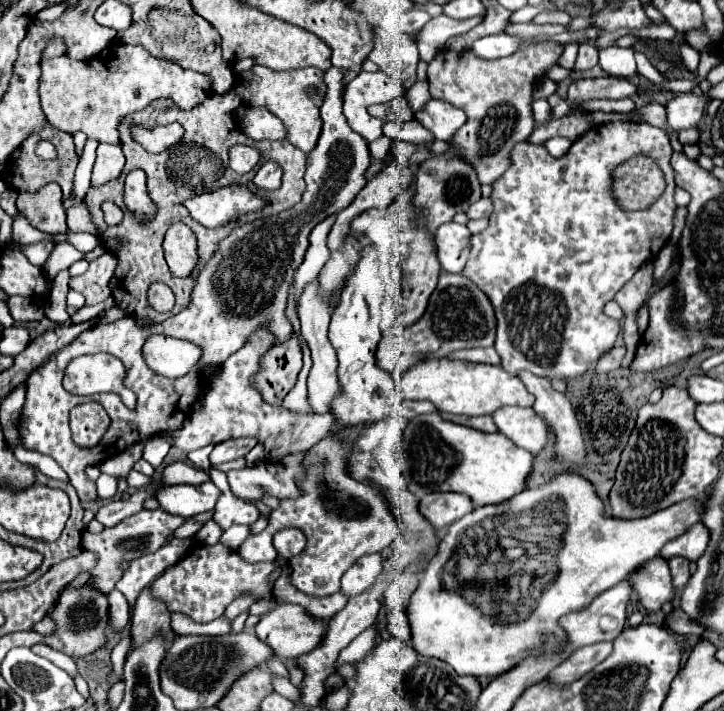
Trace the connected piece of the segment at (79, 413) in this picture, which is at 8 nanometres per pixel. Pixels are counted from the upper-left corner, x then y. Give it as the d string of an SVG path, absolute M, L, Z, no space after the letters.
M88 402L70 411L69 424L74 442L84 448L94 447L100 442L108 428L108 414L100 404Z

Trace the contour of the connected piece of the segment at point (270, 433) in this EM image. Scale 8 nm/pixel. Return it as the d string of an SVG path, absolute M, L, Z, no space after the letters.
M260 326L248 338L246 346L242 346L226 360L222 374L206 386L202 396L202 410L192 412L188 420L184 421L182 429L165 435L171 446L186 447L188 453L208 444L220 444L230 438L256 436L262 444L266 444L266 458L278 460L286 454L308 450L322 438L330 436L336 424L332 414L310 414L310 418L294 418L294 414L282 410L282 406L264 402L260 390L254 386L254 376L260 372L260 360L274 344L274 334L268 330L268 326Z

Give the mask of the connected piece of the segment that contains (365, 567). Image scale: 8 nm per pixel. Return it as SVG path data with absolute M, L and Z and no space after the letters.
M366 554L354 562L354 566L342 576L340 592L346 596L358 596L366 588L374 584L374 580L382 572L382 556L380 554Z

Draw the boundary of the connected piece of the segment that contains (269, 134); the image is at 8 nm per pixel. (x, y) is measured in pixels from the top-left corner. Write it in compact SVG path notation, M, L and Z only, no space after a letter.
M246 108L246 116L242 120L242 132L254 142L286 140L286 126L282 124L282 120L264 108L258 110Z

